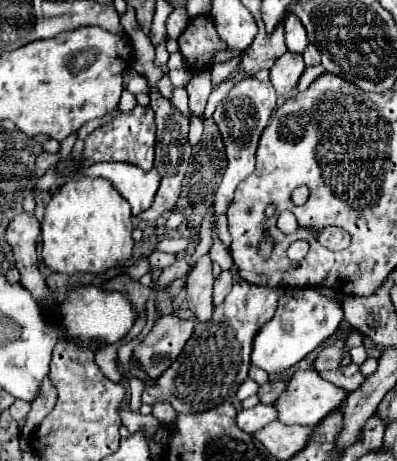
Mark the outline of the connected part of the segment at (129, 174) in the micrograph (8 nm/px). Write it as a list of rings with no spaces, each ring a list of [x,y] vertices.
[[[101,162],[101,164],[87,164],[77,170],[83,176],[99,176],[107,178],[115,190],[131,204],[133,216],[145,212],[153,198],[155,188],[159,188],[159,174],[155,170],[141,170],[123,162]]]

